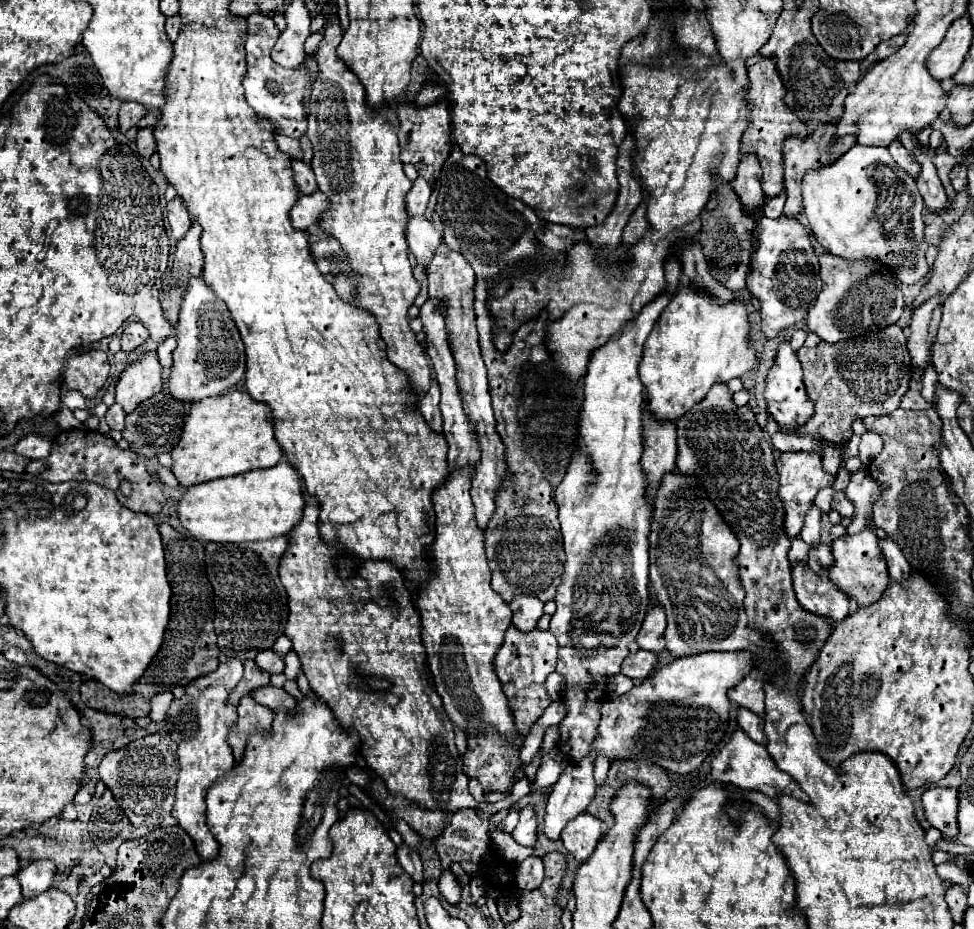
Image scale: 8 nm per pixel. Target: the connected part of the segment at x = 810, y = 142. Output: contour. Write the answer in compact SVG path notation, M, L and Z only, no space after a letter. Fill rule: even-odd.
M824 123L818 125L806 139L798 139L798 137L786 137L784 141L784 185L786 185L786 207L784 213L786 215L796 215L802 209L802 195L800 195L800 181L804 177L804 173L812 167L824 167L832 161L836 161L840 155L844 155L854 143L856 137L848 135L848 137L840 137L834 139L836 133L836 125L838 123Z

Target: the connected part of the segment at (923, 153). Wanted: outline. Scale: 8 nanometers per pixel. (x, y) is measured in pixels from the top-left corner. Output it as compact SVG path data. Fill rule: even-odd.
M918 143L918 149L914 151L914 157L916 161L920 163L922 171L918 175L918 189L926 201L926 205L932 209L932 211L940 211L946 203L946 193L944 193L944 185L940 183L940 177L938 177L938 171L932 163L932 155L928 153L928 147Z

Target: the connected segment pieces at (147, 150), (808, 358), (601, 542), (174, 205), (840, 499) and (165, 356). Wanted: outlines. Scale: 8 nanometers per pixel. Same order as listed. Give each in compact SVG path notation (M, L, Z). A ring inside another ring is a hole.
M144 127L144 129L138 131L136 149L144 159L150 159L150 155L156 151L156 139L154 139L154 133L152 133L152 127Z
M888 325L876 333L832 345L822 341L816 347L800 347L796 355L804 369L804 385L814 403L814 415L792 433L838 447L846 445L854 435L852 421L856 417L892 413L900 405L900 397L906 393L912 379L906 335L898 325Z
M674 251L664 261L664 273L666 273L666 289L658 293L652 303L648 303L634 319L626 321L626 325L614 333L602 347L594 349L590 355L588 371L584 375L586 387L584 387L584 403L582 403L582 415L580 415L580 449L572 457L568 465L568 473L564 475L562 483L554 491L554 499L560 507L558 519L562 527L564 537L564 551L566 551L566 563L562 581L556 591L556 613L550 621L550 631L560 643L560 657L556 663L556 673L560 673L566 681L562 691L562 703L566 705L566 717L562 723L568 725L570 737L566 741L566 753L570 757L586 757L590 751L590 743L596 737L596 727L600 721L600 705L602 699L594 697L592 693L604 693L608 687L608 681L620 673L620 665L624 657L630 653L628 643L634 641L638 635L646 607L648 607L648 533L650 533L650 505L644 501L644 473L640 467L640 455L642 455L642 401L644 401L644 387L638 377L638 367L644 353L644 341L650 335L658 315L662 309L670 303L674 291L680 285L682 275L682 263L678 253ZM590 469L598 471L596 483L592 485ZM574 613L606 613L606 621L616 623L616 627L622 627L620 631L612 631L610 643L586 649L578 643L580 627L586 627L582 621L574 621Z
M176 197L174 201L168 203L168 221L170 221L170 229L172 229L172 235L176 241L180 241L180 237L184 237L184 233L188 233L190 229L190 217L188 217L188 211L186 207L182 205L180 197Z
M838 491L838 493L834 495L834 499L832 499L832 509L838 511L842 517L854 517L854 505L852 505L852 501L846 499L844 491Z
M168 337L166 341L160 343L156 349L159 361L164 367L170 367L170 353L176 348L175 337Z

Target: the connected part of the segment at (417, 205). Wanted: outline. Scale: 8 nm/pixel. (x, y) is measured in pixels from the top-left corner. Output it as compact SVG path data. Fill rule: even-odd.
M418 177L406 195L406 209L410 215L424 215L430 199L430 185L424 177Z

